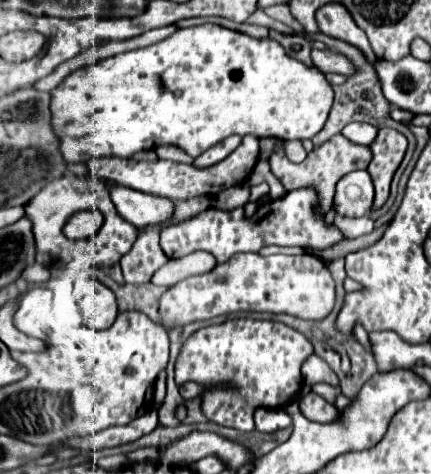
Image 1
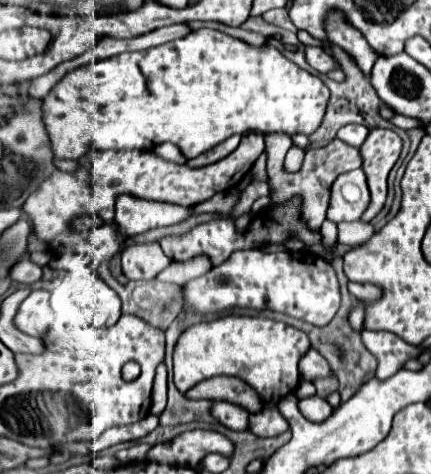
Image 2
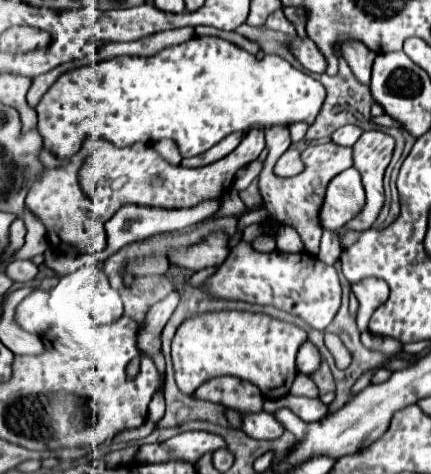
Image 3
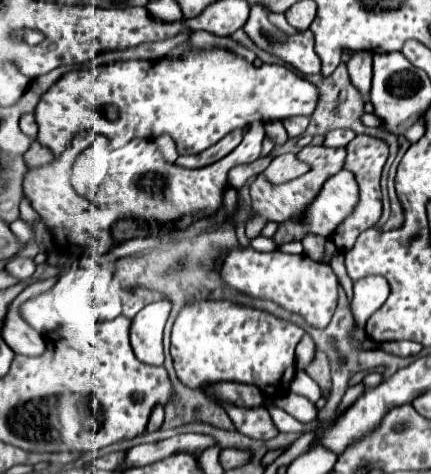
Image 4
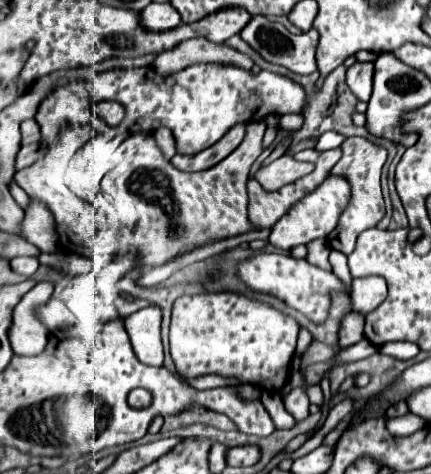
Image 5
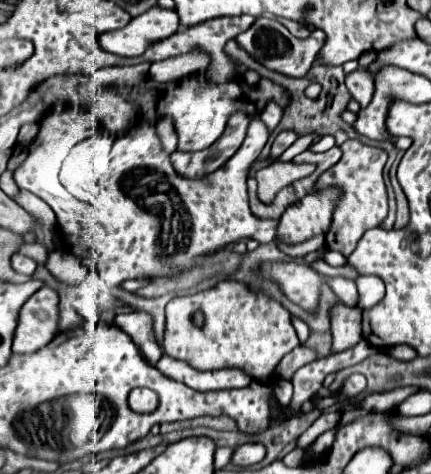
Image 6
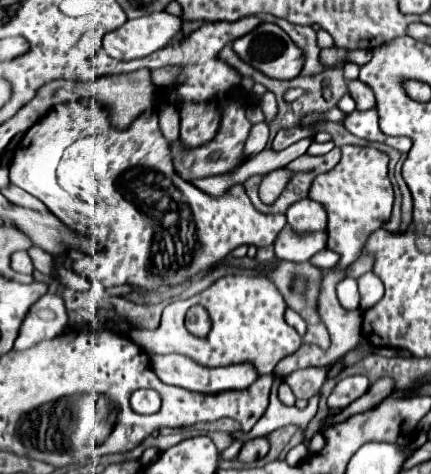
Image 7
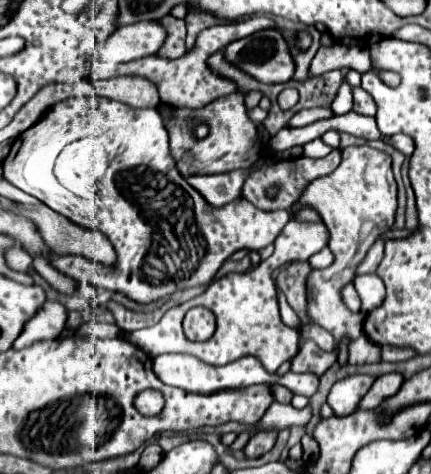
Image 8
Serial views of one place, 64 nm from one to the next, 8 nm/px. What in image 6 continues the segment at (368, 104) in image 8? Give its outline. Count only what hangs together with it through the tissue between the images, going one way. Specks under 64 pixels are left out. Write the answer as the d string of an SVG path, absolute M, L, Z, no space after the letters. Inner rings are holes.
M358 68L350 74L346 74L346 86L356 102L360 102L362 108L366 108L374 94L374 78L368 68Z

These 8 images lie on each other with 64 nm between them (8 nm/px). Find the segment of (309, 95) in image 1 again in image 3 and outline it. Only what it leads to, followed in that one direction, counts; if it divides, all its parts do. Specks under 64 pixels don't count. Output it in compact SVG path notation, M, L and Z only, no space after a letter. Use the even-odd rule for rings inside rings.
M194 36L192 40L164 48L154 56L118 56L70 70L42 96L36 112L38 130L44 136L44 148L60 160L80 152L88 136L98 136L114 146L132 146L136 142L152 144L170 138L178 144L180 154L190 158L204 154L232 132L272 126L288 128L296 122L312 126L324 106L324 100L326 88L318 80L302 70L296 70L276 54L256 58L224 38Z

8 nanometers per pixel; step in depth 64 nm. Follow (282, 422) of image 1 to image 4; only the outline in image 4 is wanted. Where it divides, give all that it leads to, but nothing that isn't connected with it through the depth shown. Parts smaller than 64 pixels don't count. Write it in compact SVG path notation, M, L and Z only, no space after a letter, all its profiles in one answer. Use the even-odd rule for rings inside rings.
M232 404L222 406L226 408L238 432L256 440L270 440L272 436L278 436L278 428L272 424L272 418L264 406L262 408L238 408Z

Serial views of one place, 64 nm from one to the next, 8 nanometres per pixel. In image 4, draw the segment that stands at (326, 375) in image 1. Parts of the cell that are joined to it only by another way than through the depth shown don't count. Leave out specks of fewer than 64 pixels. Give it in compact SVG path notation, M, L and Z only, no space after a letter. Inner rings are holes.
M304 334L304 338L296 346L296 366L300 370L306 370L310 366L310 362L314 360L314 356L316 356L316 346L314 346L312 338L308 334Z

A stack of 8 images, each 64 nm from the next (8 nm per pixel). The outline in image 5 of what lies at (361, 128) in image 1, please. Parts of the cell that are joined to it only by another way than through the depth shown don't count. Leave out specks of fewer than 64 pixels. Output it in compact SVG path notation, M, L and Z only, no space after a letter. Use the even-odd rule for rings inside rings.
M326 132L324 136L320 136L320 140L318 140L316 148L318 148L318 150L330 150L330 148L340 148L340 144L342 144L344 140L346 140L346 138L344 138L342 134L338 134L338 132Z

